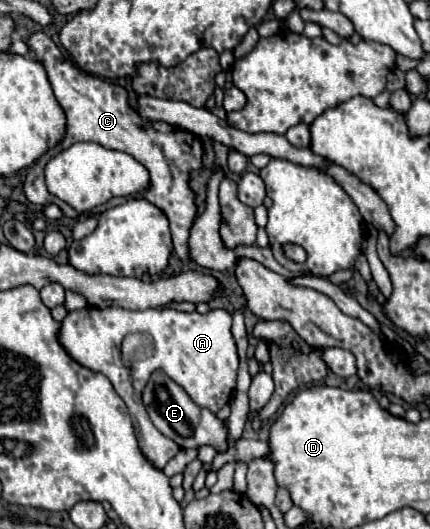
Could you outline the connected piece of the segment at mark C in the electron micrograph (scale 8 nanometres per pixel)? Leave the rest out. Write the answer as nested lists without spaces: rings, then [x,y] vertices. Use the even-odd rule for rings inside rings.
[[[37,32],[27,40],[27,44],[33,52],[37,52],[37,60],[43,62],[49,82],[53,86],[55,98],[61,104],[65,118],[67,118],[65,134],[63,134],[61,142],[57,146],[53,146],[51,150],[47,150],[27,172],[27,178],[23,184],[27,200],[33,204],[41,204],[41,206],[57,204],[67,218],[79,218],[79,214],[71,206],[63,204],[63,200],[59,200],[51,192],[47,192],[47,186],[43,180],[45,162],[51,156],[55,156],[55,152],[61,152],[75,142],[97,142],[103,148],[115,148],[115,150],[127,152],[149,170],[151,188],[147,192],[143,192],[141,197],[145,198],[147,202],[151,202],[153,206],[157,206],[167,216],[171,238],[173,238],[173,248],[181,260],[189,262],[187,240],[189,240],[189,232],[191,232],[193,218],[195,218],[195,196],[189,190],[187,182],[189,182],[189,172],[201,168],[201,156],[203,156],[201,140],[195,134],[185,132],[181,128],[173,128],[165,122],[143,120],[139,116],[139,112],[135,112],[129,106],[127,92],[123,86],[113,84],[99,76],[91,76],[91,74],[75,68],[75,64],[63,56],[59,46],[47,34]]]

